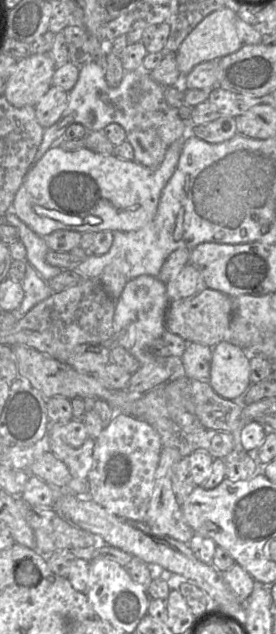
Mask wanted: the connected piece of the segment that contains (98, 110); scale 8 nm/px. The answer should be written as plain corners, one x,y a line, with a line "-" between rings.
88,62
79,67
79,76
75,86
68,92
68,105
62,113
60,119
52,126
44,130
41,145
37,151
35,161
52,147
59,146
63,141
62,136
66,129
72,124
83,125
87,131
103,131
111,124
116,123
123,127
128,141
134,150
134,161
145,167
154,167
161,163
168,148
180,137
185,130
185,123
180,119
176,108
170,107
165,98
164,91
166,85
161,85
150,77
150,72
143,69
135,71
125,71
123,79
118,87
109,87
105,79
103,68
96,62

